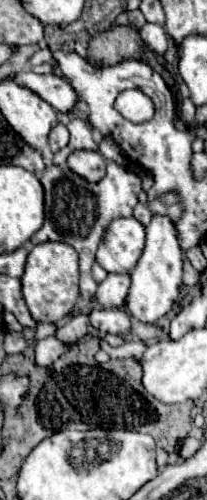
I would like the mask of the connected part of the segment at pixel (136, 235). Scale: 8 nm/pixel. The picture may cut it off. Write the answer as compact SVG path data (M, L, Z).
M113 219L107 227L99 249L97 263L107 273L129 273L145 247L145 227L135 219Z

